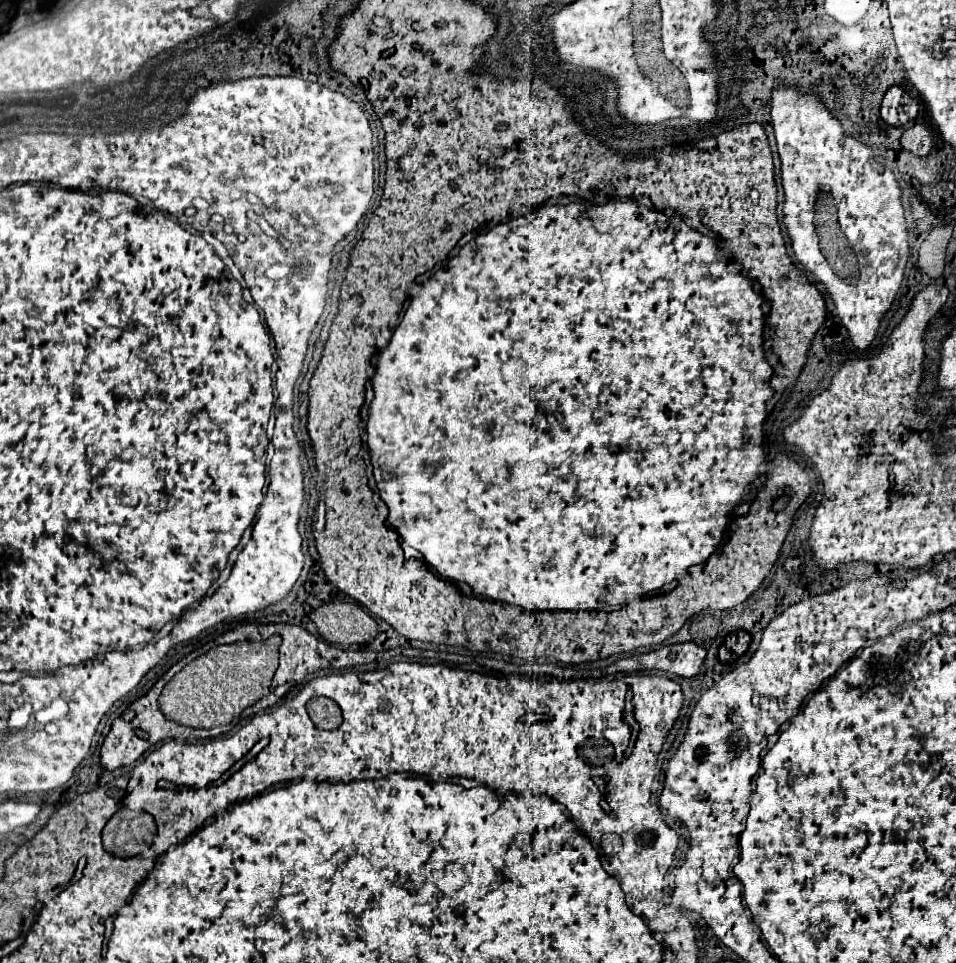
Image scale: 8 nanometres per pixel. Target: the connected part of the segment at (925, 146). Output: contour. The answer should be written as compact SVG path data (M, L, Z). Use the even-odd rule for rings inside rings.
M914 124L903 132L901 146L915 156L927 156L933 147L932 133L923 124Z

